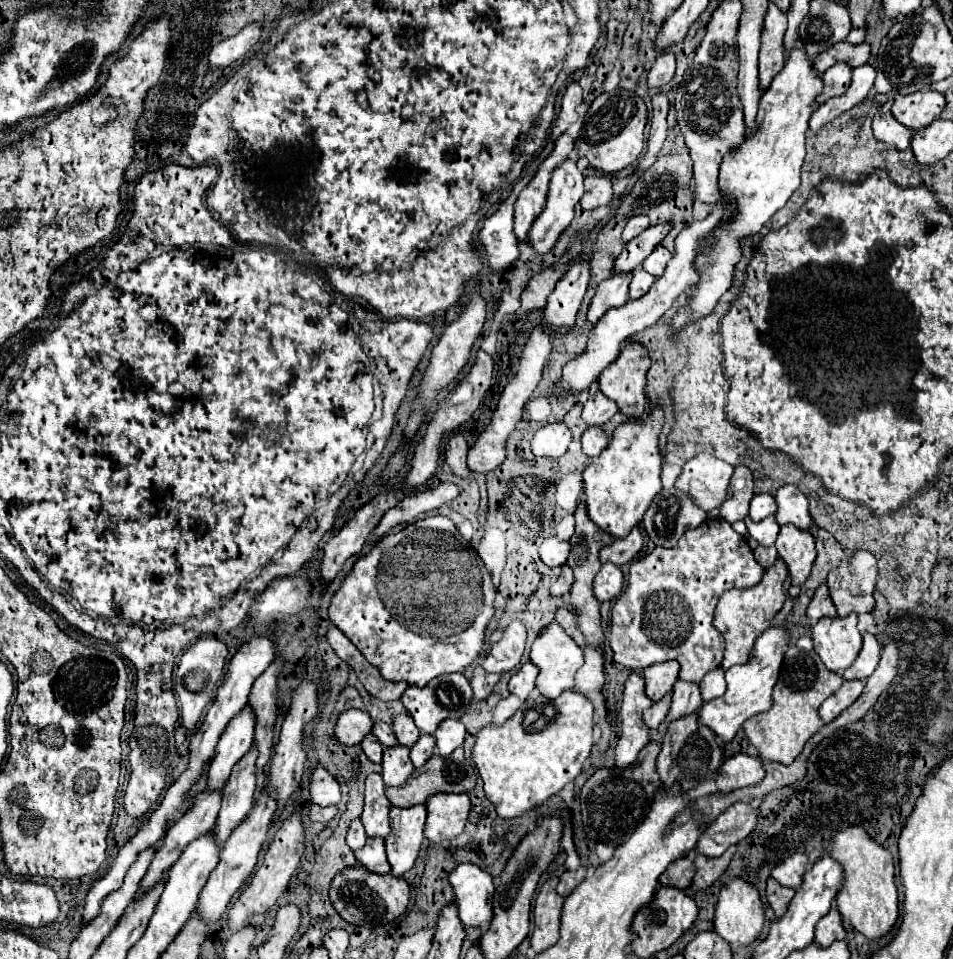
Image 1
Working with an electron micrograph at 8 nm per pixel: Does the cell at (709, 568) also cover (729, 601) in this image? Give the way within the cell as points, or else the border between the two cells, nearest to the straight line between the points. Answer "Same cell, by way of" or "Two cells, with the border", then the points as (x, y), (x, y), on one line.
Two cells, with the border (715, 630), (713, 627), (713, 617), (720, 596), (731, 589), (755, 586), (762, 579), (765, 569)

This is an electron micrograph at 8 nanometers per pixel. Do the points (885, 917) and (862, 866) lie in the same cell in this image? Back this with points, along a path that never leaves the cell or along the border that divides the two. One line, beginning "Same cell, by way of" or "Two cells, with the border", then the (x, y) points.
Same cell, by way of (864, 894)

